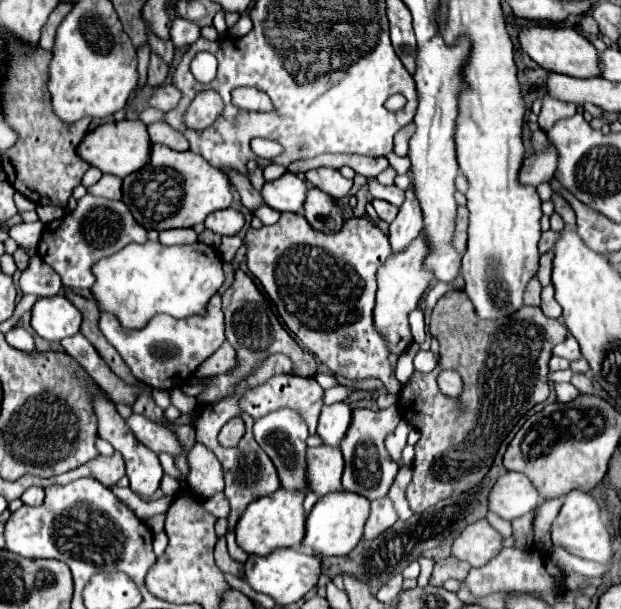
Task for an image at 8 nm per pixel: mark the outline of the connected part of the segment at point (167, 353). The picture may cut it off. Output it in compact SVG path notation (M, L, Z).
M215 294L209 304L207 312L203 316L183 318L177 320L167 314L159 314L141 330L129 330L123 328L121 322L109 314L101 312L99 328L103 336L113 344L113 348L121 354L133 376L157 390L173 390L181 388L189 382L189 376L197 370L197 366L207 360L223 342L225 342L225 320L221 312L221 296Z

